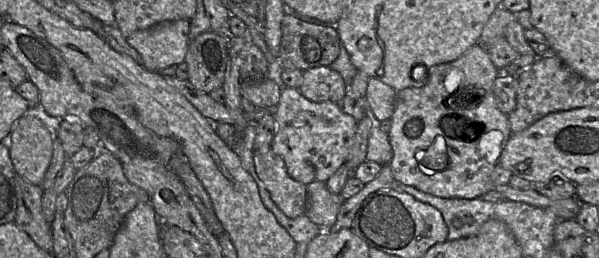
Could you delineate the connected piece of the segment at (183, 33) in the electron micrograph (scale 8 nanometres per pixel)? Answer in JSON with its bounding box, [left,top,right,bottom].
[127,19,190,72]

